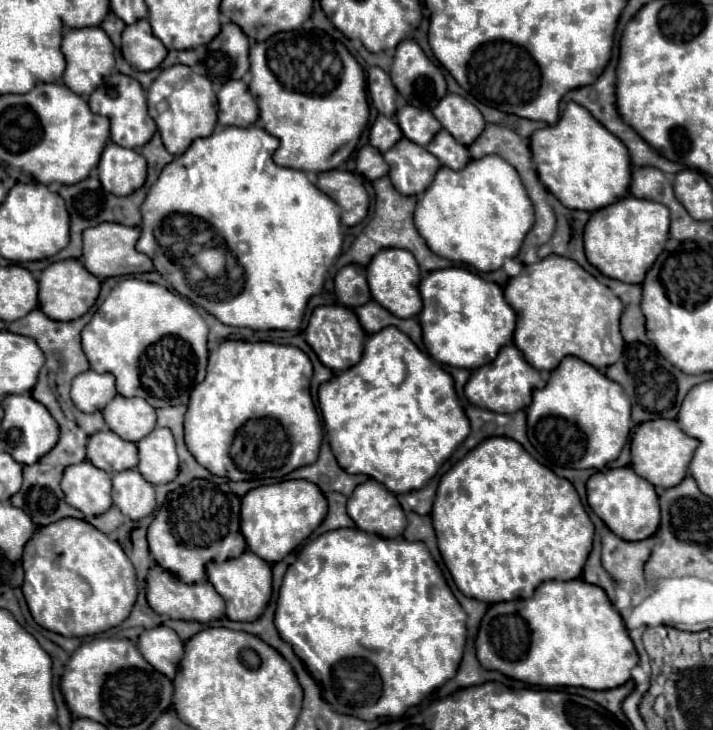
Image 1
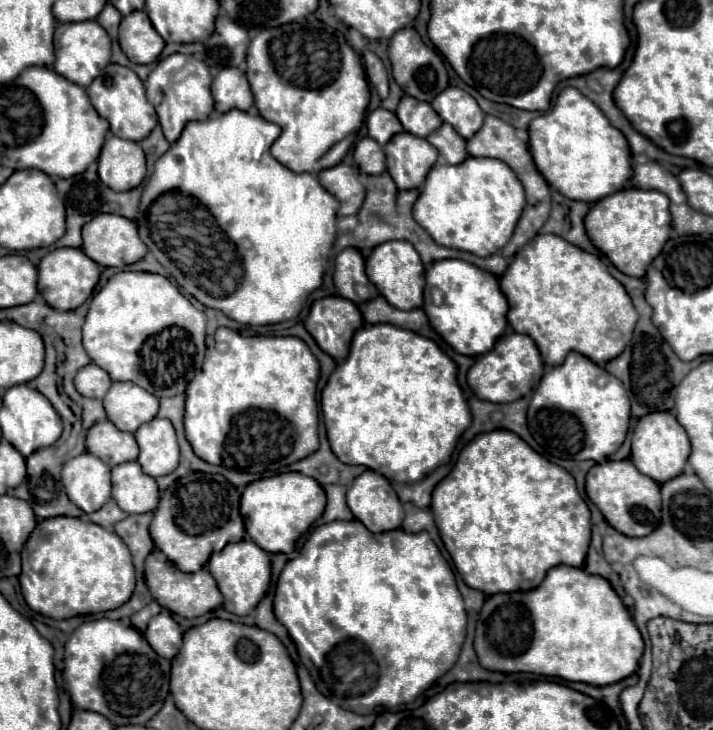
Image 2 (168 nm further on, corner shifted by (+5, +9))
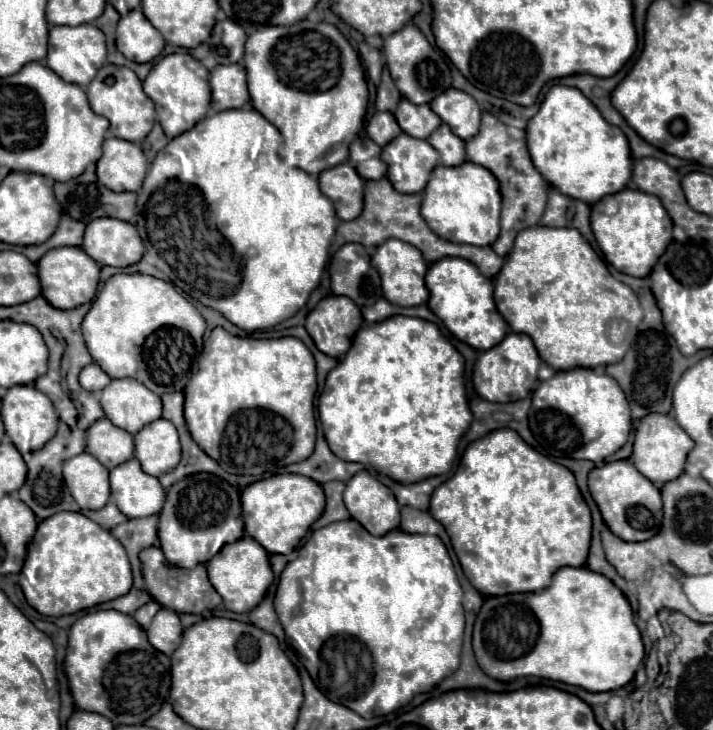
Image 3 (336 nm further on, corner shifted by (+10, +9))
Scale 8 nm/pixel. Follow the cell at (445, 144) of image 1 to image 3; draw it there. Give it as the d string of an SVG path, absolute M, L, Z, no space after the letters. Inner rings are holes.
M441 124L427 140L439 152L443 166L459 166L465 162L465 142L455 136L447 124Z

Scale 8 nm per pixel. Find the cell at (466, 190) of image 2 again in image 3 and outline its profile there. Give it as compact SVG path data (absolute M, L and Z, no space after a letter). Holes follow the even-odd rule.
M465 162L457 168L437 166L423 192L421 216L437 236L473 246L491 246L499 236L499 214L501 214L501 188L487 168L473 162Z

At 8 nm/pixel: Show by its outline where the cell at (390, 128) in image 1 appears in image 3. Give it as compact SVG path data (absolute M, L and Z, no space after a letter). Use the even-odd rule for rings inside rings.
M375 112L367 124L367 134L379 146L385 146L385 144L389 144L389 140L393 140L401 134L401 126L397 124L397 120L391 112Z

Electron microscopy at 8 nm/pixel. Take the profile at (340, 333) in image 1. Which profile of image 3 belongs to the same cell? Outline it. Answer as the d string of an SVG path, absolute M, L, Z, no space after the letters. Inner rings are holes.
M347 296L323 298L305 320L305 328L317 348L333 358L341 358L351 348L353 336L361 324L361 310Z

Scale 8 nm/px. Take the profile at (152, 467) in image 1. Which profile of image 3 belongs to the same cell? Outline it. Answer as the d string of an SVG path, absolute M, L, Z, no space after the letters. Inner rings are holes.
M161 418L135 436L135 458L151 476L171 472L181 460L179 432L173 422Z

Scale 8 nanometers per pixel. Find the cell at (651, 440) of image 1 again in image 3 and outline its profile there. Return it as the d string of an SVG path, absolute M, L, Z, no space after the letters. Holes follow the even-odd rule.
M653 414L653 416L645 416L645 420L639 420L639 426L635 430L633 454L629 460L655 486L663 486L665 482L671 482L683 474L685 458L693 450L693 446L695 446L695 442L689 438L689 434L671 416Z

